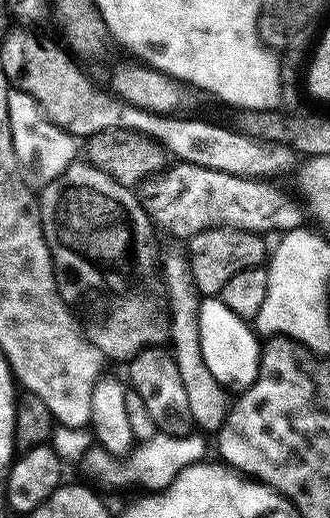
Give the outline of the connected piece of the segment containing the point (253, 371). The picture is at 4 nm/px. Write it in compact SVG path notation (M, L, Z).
M219 296L203 297L196 305L196 313L198 314L202 358L206 358L206 367L210 369L210 374L214 374L214 378L218 378L218 382L229 390L249 388L256 380L260 369L262 347L249 321L238 318L238 314L234 314L230 306L223 304Z

